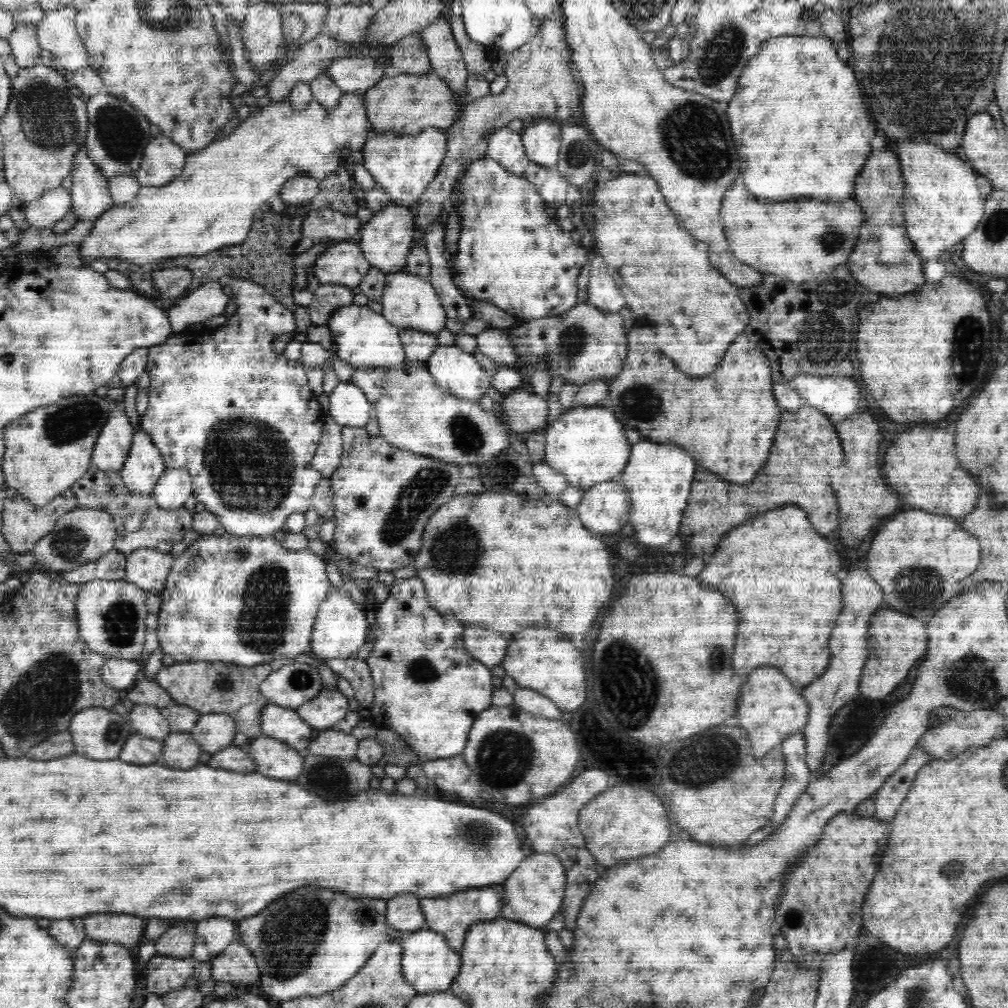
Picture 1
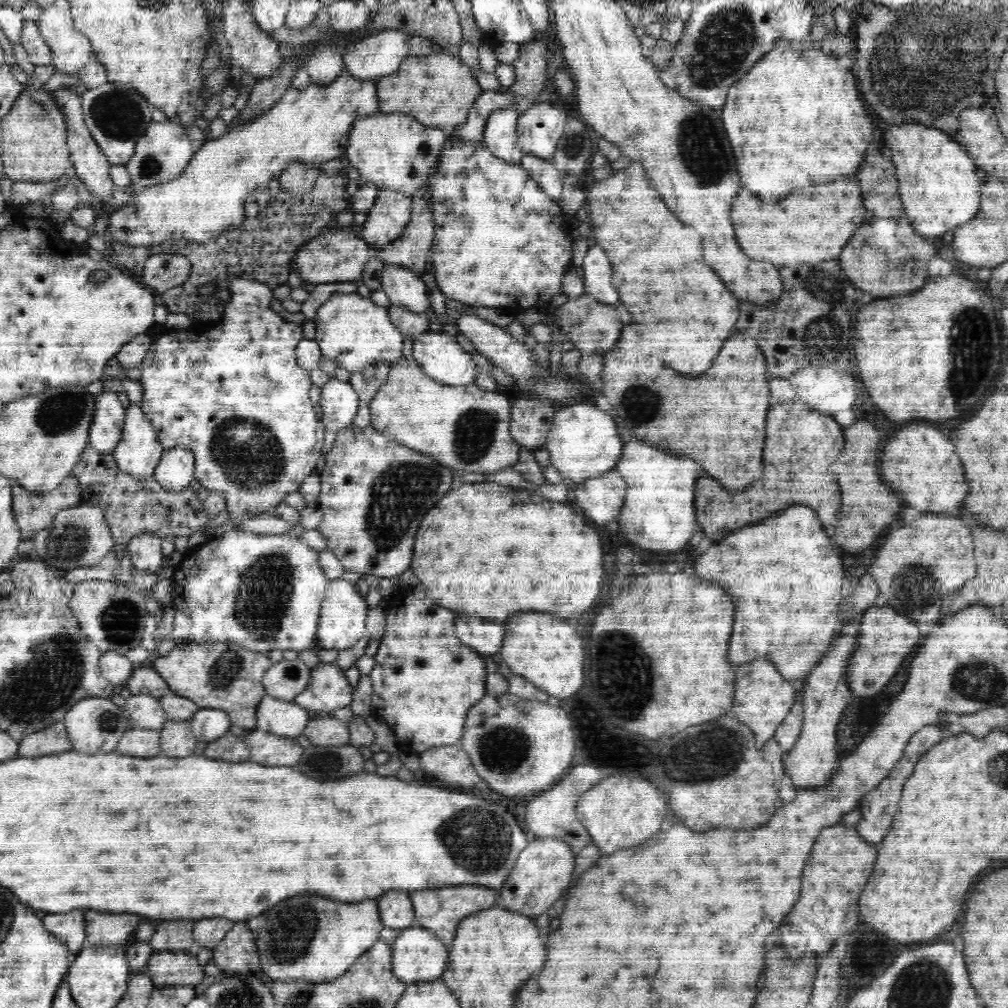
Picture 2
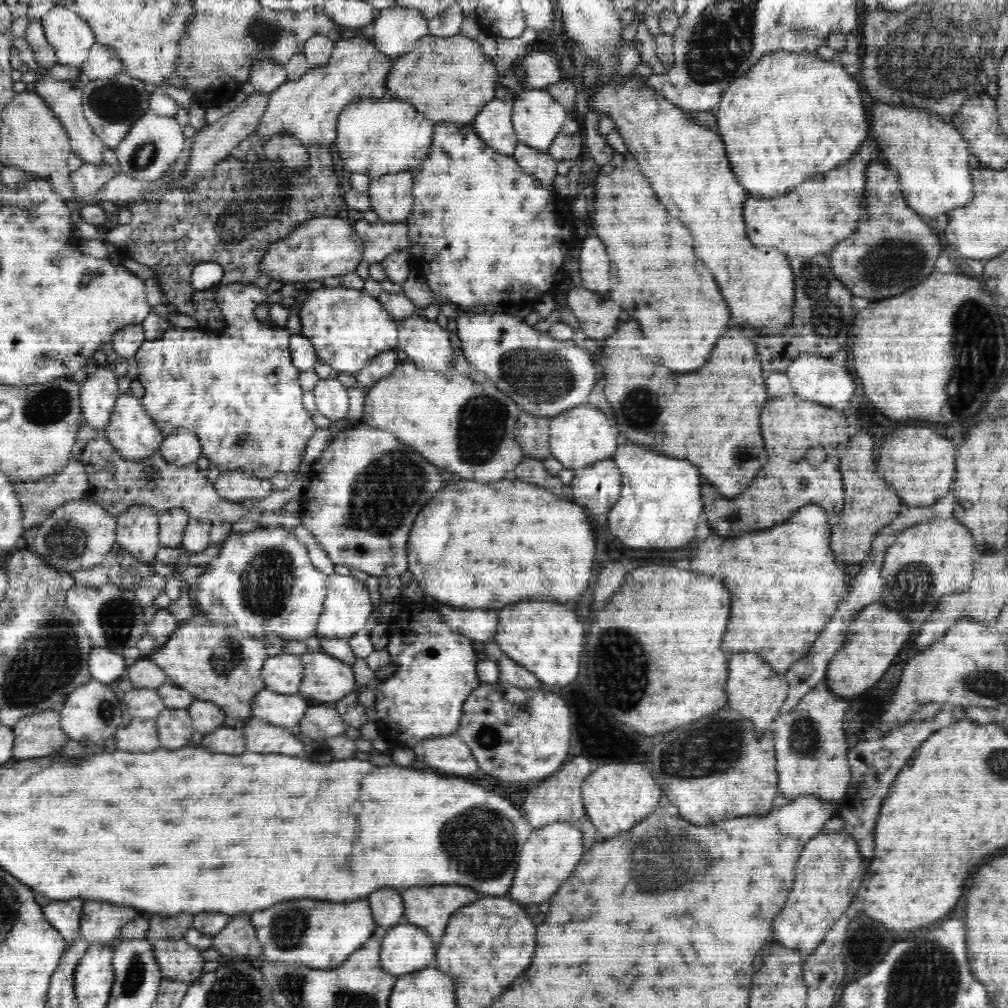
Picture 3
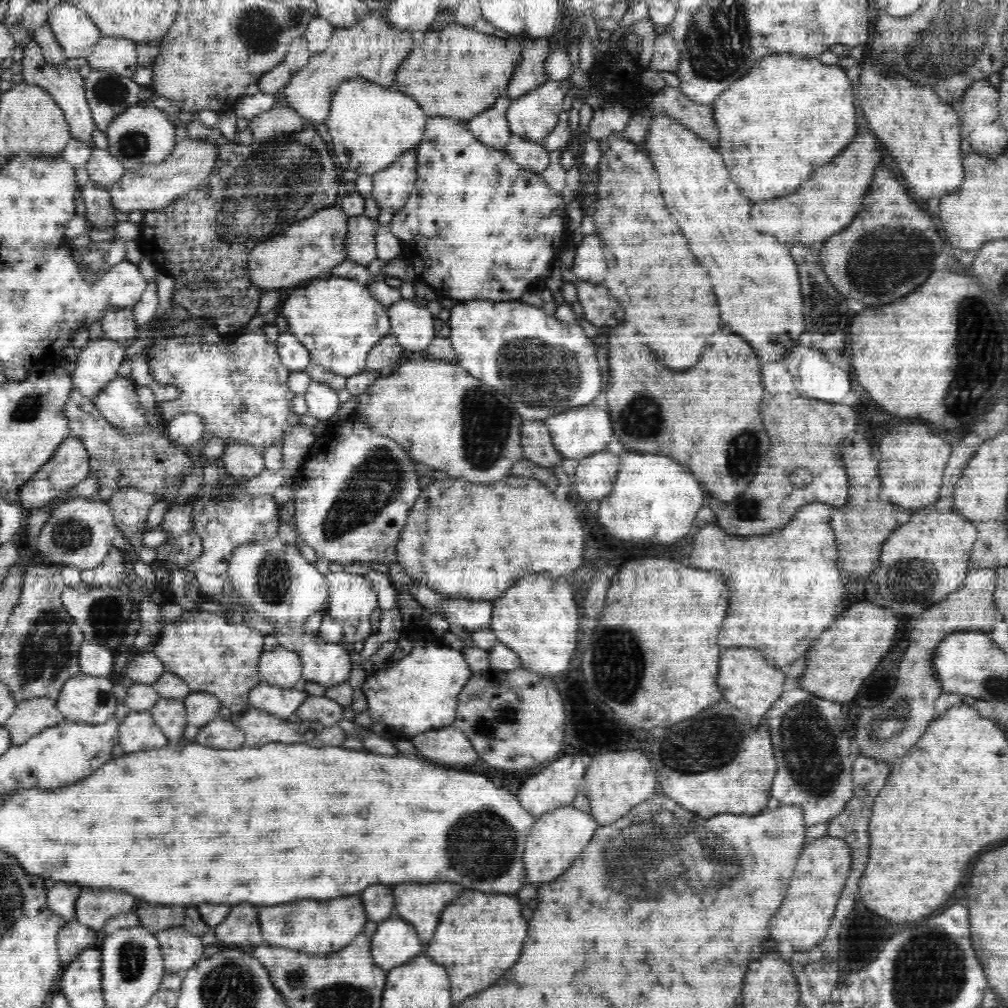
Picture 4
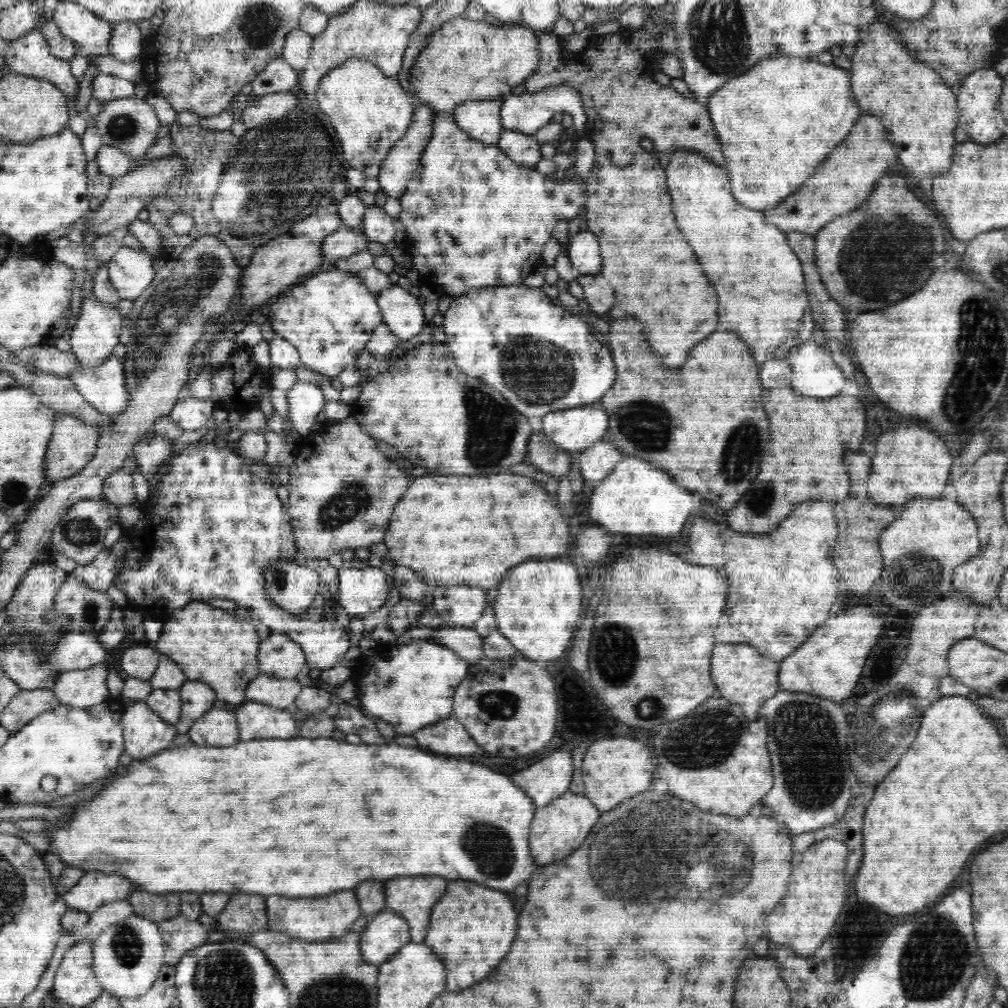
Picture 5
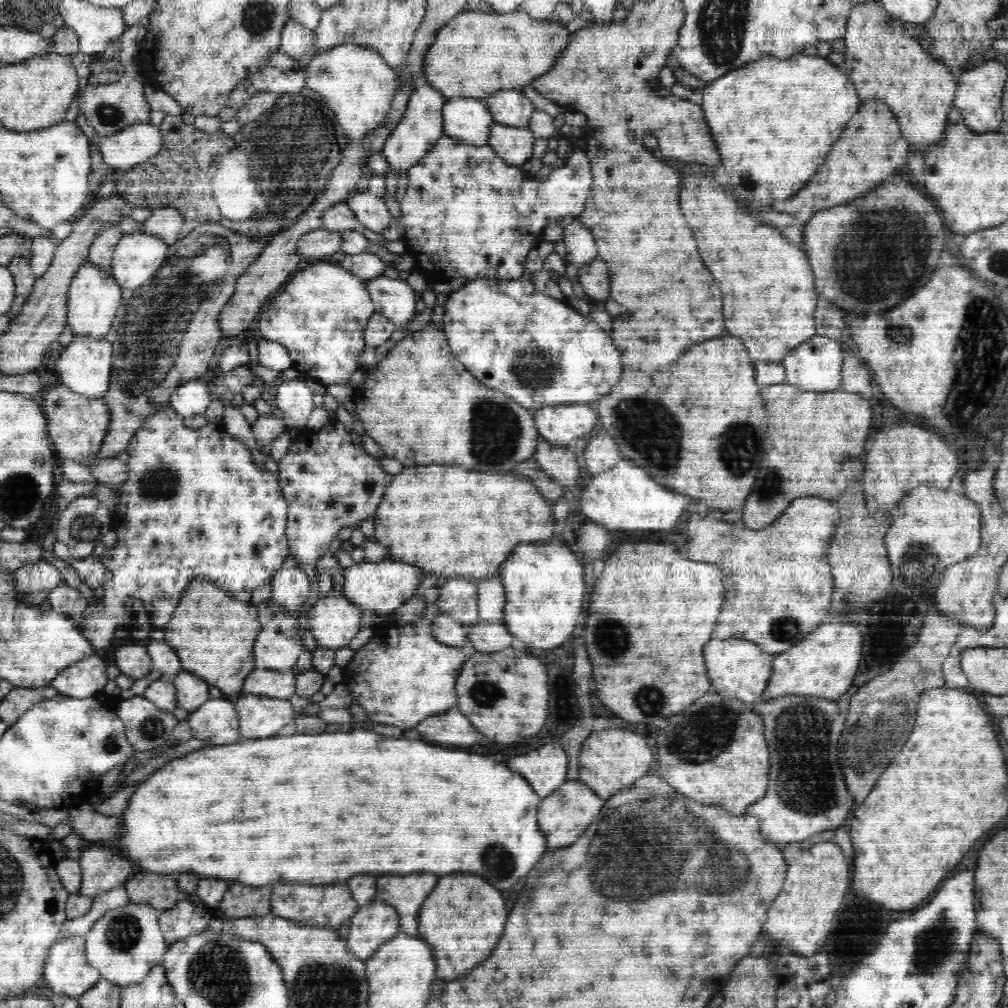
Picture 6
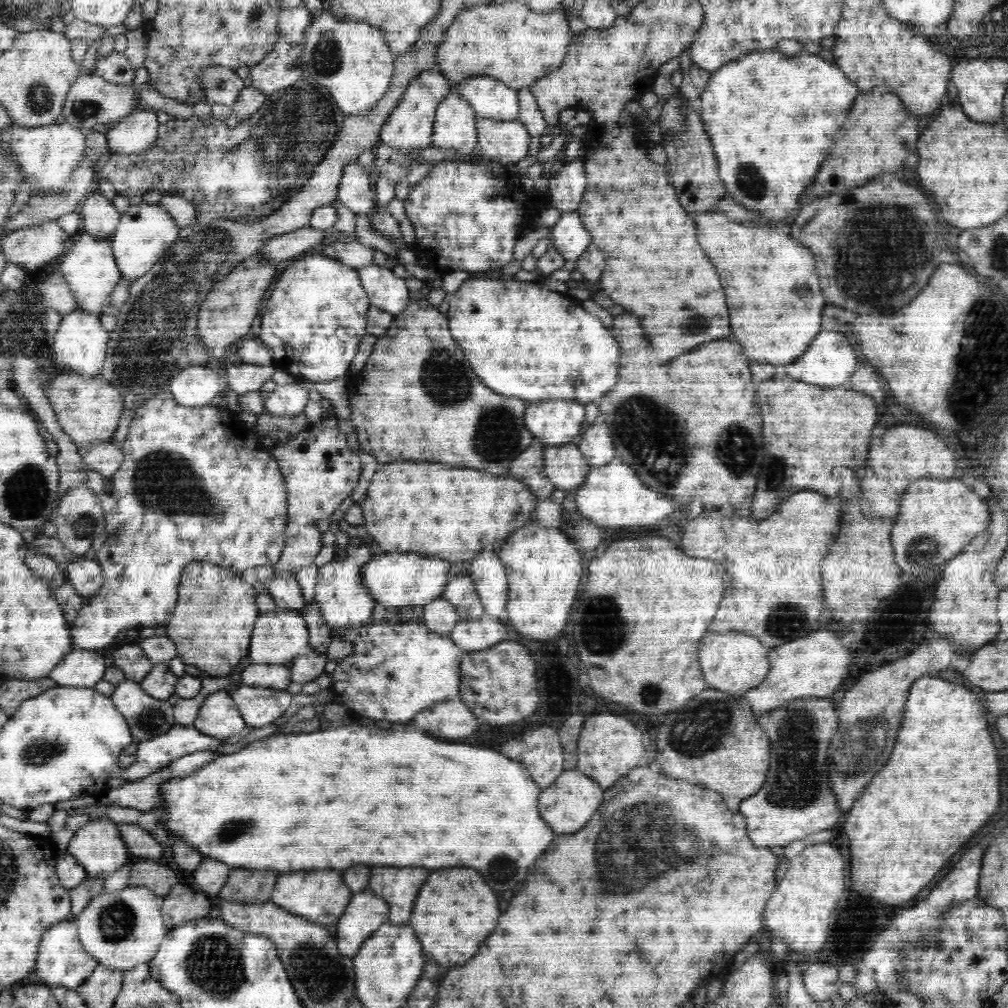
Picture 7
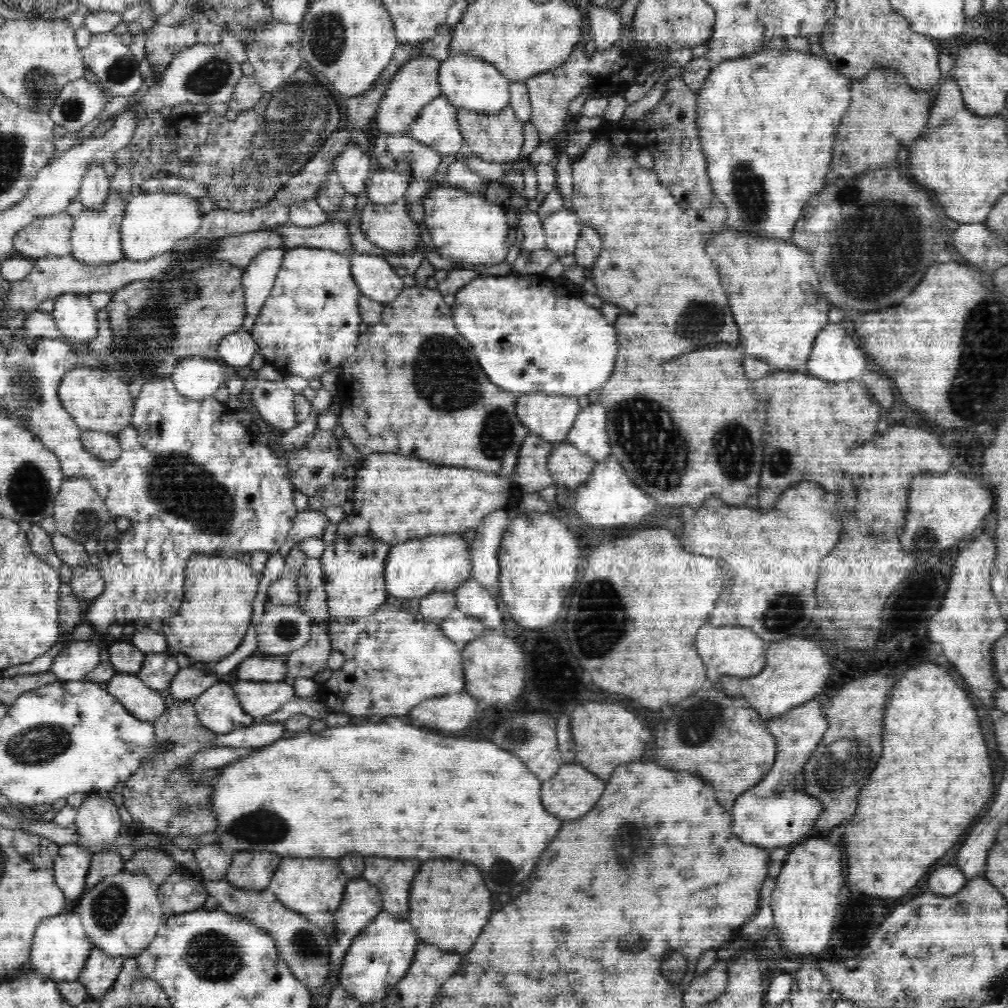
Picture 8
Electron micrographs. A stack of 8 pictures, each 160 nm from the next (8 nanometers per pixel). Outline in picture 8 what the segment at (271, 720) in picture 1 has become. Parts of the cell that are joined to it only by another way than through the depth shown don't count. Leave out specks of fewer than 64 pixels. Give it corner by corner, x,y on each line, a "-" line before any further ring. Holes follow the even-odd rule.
255,653
237,666
239,680
284,681
288,669
284,661

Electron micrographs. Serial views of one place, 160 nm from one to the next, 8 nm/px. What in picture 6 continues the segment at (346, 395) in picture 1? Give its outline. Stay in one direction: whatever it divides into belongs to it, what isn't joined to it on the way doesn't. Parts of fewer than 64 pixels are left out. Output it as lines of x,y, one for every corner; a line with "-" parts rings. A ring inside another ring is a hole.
306,379
287,380
280,384
274,405
282,411
284,423
288,428
307,430
308,420
314,403
314,393
306,385

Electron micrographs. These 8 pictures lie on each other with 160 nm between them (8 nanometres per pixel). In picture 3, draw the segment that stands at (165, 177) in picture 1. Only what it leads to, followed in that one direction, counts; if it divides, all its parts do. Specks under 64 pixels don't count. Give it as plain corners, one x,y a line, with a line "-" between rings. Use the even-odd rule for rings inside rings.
148,110
133,122
124,140
116,146
120,172
142,182
162,180
180,158
185,140
183,128
178,125
174,116
158,116
154,111

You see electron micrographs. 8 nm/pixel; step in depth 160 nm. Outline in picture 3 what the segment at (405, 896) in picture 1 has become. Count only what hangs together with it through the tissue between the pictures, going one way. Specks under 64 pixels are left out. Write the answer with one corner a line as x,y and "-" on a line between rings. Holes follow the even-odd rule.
376,890
370,894
370,910
378,927
397,926
404,919
404,901
397,890

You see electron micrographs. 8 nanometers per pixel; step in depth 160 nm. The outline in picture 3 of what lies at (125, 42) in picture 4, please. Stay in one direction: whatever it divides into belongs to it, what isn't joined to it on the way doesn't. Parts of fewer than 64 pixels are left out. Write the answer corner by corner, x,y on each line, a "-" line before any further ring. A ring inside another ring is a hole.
96,43
88,51
88,56
80,68
80,73
86,74
88,80
100,80
104,77
116,76
121,70
122,63
115,55
115,50
109,46

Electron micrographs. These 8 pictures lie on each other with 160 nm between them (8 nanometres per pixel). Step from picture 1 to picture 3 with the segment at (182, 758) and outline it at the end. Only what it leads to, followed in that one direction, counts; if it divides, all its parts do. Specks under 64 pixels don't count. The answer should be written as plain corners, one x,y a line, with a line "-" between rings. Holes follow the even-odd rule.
164,708
157,718
159,743
164,748
184,748
190,745
192,719
183,708

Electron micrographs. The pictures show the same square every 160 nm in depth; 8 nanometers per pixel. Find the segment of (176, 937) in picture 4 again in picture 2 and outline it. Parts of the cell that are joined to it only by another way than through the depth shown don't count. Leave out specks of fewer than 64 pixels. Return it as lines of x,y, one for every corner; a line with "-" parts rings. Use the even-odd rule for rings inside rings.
155,950
149,956
147,972
156,988
168,985
198,986
204,978
204,967
187,951

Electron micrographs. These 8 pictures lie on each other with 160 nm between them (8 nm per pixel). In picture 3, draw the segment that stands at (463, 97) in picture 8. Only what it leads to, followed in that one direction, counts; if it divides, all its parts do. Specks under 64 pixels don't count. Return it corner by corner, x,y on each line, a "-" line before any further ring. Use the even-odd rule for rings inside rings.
522,90
518,94
518,98
514,98
514,114
512,114
513,129
515,130
517,140
522,144
528,145
540,152
548,153
550,144
558,134
564,120
570,116
566,114
564,106
559,104
544,90

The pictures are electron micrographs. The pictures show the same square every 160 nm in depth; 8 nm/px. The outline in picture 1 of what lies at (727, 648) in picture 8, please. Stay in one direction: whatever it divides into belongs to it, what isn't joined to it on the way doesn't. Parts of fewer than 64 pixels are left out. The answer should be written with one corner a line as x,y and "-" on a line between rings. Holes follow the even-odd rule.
766,666
750,672
748,682
742,688
738,718
740,726
748,732
748,738
752,742
752,754
763,757
772,748
780,747
788,736
792,736
792,732
803,734
804,726
808,722
808,703
785,674

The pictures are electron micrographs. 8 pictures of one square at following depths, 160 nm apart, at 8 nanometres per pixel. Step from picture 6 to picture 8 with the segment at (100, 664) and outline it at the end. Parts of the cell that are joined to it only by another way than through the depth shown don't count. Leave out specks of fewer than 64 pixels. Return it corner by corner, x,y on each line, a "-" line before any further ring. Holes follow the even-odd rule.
91,640
73,641
62,648
53,660
50,671
60,681
84,681
86,674
101,663
100,651

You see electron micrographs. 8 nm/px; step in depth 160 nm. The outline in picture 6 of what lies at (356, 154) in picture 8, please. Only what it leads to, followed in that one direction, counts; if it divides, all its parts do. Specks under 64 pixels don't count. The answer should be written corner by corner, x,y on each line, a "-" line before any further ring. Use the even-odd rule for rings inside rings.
362,186
352,196
346,197
345,202
356,215
356,219
372,232
382,233
390,226
392,217
386,207
385,199
374,197

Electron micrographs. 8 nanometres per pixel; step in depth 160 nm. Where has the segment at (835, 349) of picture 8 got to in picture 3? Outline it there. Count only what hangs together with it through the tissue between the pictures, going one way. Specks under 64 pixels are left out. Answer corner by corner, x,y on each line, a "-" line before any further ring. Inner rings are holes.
800,354
786,371
793,394
802,400
836,406
850,402
854,396
854,378
844,368
828,358
814,354

